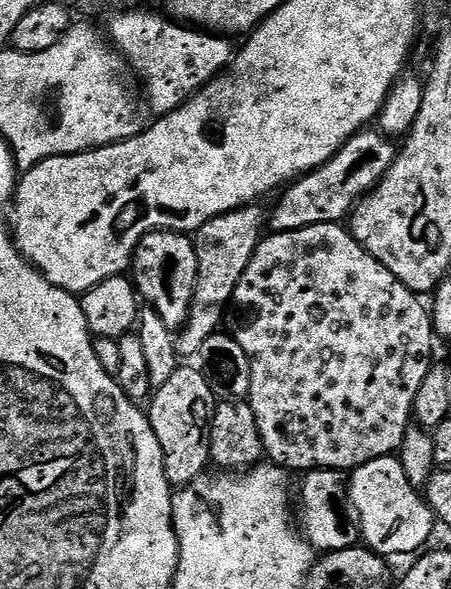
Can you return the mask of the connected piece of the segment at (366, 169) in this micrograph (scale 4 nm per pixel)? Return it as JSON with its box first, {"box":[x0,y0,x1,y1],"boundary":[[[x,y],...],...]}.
{"box":[268,131,398,232],"boundary":[[[380,131],[358,132],[323,166],[319,166],[314,172],[304,173],[280,193],[281,201],[274,206],[273,212],[271,208],[268,213],[268,227],[273,232],[294,232],[316,224],[341,224],[358,202],[376,188],[393,165],[398,153],[393,144],[394,141],[388,136],[382,136]]]}

